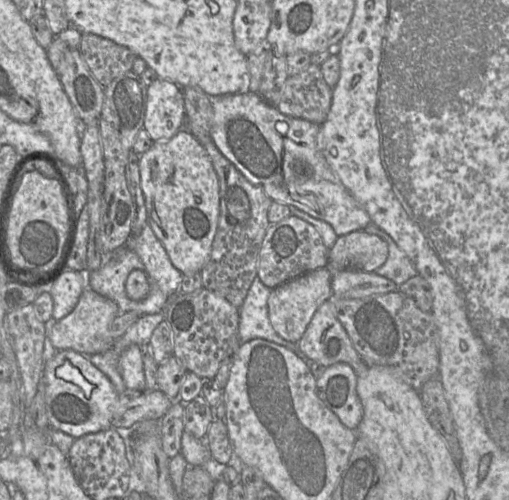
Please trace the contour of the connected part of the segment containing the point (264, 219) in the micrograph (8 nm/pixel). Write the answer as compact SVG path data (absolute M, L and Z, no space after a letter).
M187 122L184 128L189 130L207 151L219 181L219 222L210 257L200 272L202 285L204 289L223 297L239 309L257 276L259 252L269 226L268 210L273 200L261 188L250 183L218 150L210 133L199 126L188 126Z

